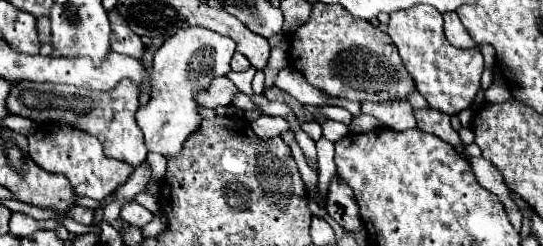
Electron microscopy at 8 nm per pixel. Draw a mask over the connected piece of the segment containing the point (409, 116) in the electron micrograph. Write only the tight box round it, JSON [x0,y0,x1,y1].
[361,100,417,130]

